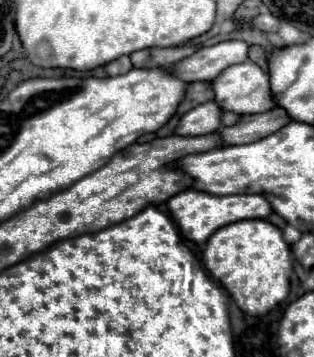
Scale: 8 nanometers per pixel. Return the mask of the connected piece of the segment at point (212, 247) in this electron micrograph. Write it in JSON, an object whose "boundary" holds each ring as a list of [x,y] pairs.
{"boundary":[[[240,220],[216,230],[206,242],[202,260],[206,270],[222,282],[244,314],[264,316],[284,302],[290,292],[292,252],[282,238],[282,230],[268,220]]]}

